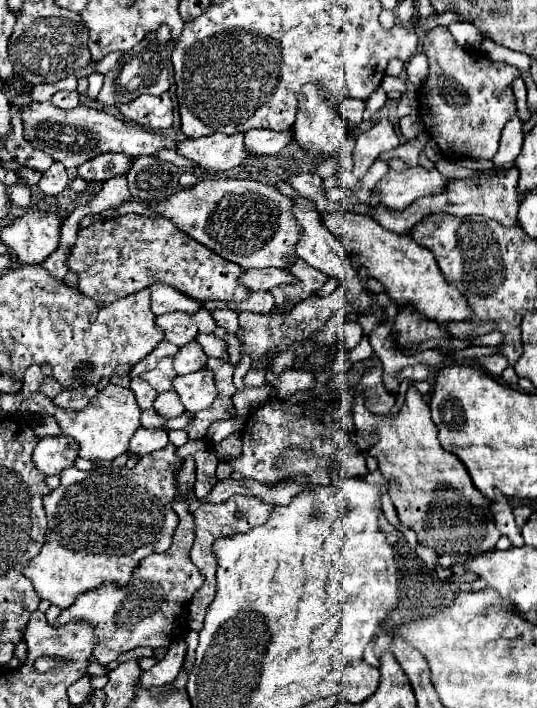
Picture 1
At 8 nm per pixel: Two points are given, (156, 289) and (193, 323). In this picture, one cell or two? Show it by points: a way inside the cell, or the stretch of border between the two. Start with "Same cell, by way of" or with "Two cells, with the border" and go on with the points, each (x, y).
Two cells, with the border (156, 317), (171, 312), (186, 312), (189, 314), (194, 314), (203, 307)

